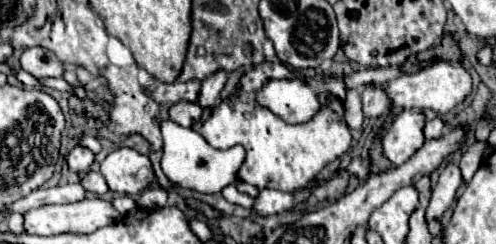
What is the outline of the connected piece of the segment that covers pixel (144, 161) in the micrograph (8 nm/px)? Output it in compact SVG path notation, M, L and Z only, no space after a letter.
M114 149L102 163L100 173L104 175L110 191L122 195L142 193L154 179L152 163L146 155L134 149Z

